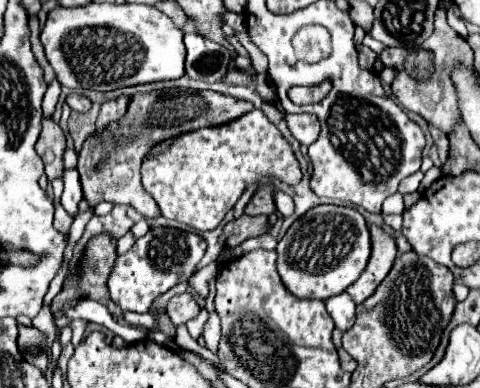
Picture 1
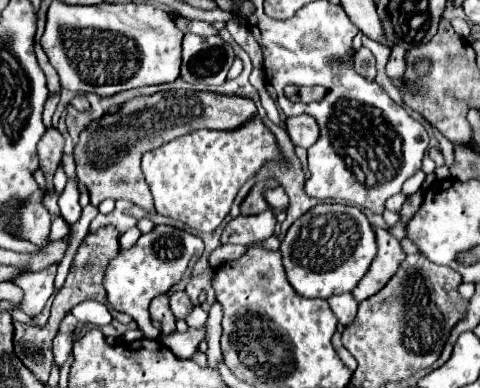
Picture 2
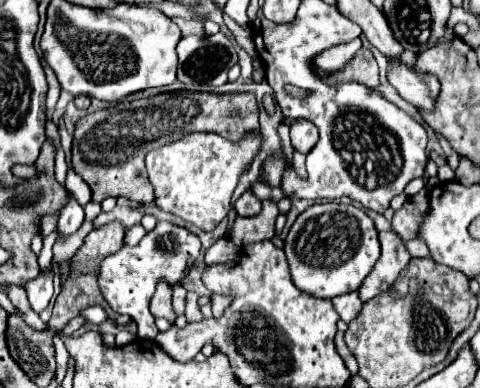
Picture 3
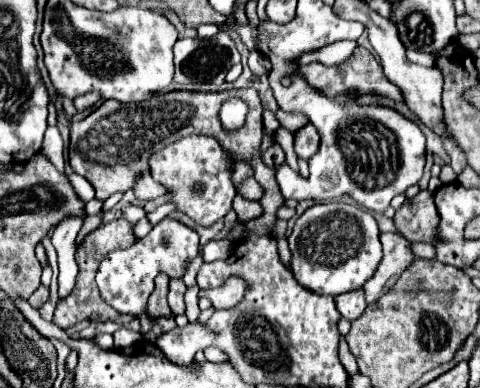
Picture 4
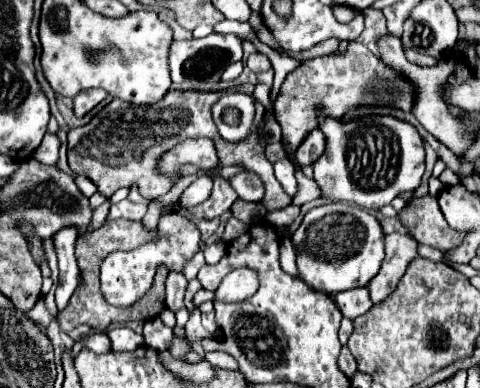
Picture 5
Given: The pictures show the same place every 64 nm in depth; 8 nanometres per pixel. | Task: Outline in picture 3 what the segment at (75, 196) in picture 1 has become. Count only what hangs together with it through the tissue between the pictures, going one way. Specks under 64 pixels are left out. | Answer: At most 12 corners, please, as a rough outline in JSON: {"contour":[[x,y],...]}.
{"contour":[[72,194],[60,210],[60,236],[76,232],[84,220]]}

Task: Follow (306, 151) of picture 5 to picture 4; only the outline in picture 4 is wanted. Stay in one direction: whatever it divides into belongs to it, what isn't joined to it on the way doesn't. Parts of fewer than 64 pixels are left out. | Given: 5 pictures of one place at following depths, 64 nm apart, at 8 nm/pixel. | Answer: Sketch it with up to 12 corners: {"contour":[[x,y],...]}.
{"contour":[[312,124],[296,130],[294,150],[308,160],[320,144]]}

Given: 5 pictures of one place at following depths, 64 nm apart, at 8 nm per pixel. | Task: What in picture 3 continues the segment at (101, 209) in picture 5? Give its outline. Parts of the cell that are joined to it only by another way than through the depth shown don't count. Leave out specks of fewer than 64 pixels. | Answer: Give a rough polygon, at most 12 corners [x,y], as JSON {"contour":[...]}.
{"contour":[[93,222],[82,226],[53,245],[52,265],[68,260],[94,229]]}

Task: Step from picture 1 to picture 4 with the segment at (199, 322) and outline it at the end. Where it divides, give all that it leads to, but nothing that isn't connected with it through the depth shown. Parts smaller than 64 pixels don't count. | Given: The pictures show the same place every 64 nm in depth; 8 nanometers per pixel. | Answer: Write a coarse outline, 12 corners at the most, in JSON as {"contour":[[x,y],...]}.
{"contour":[[198,286],[186,290],[186,316],[188,322],[196,322]]}

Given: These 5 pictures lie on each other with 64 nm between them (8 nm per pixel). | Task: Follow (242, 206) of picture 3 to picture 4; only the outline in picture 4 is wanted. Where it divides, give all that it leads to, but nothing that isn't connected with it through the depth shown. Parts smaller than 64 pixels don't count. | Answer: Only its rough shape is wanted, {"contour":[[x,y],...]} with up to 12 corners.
{"contour":[[234,198],[240,222],[258,218],[262,214],[260,202]]}

